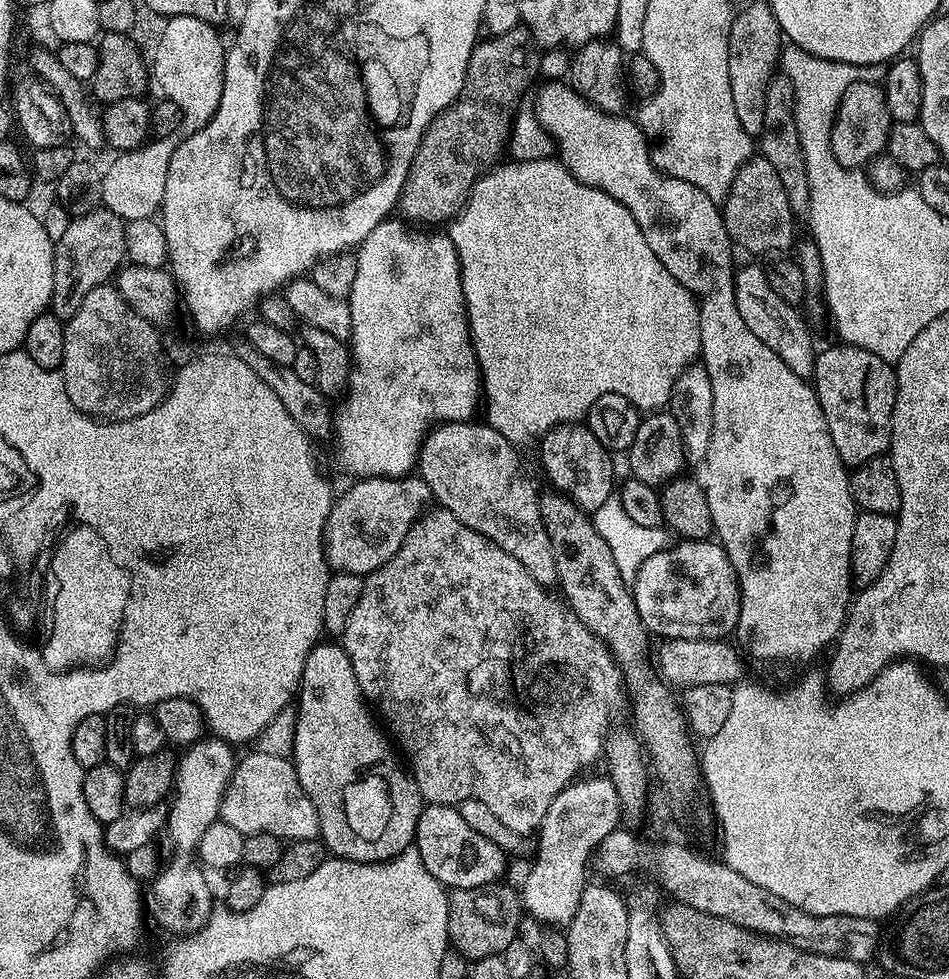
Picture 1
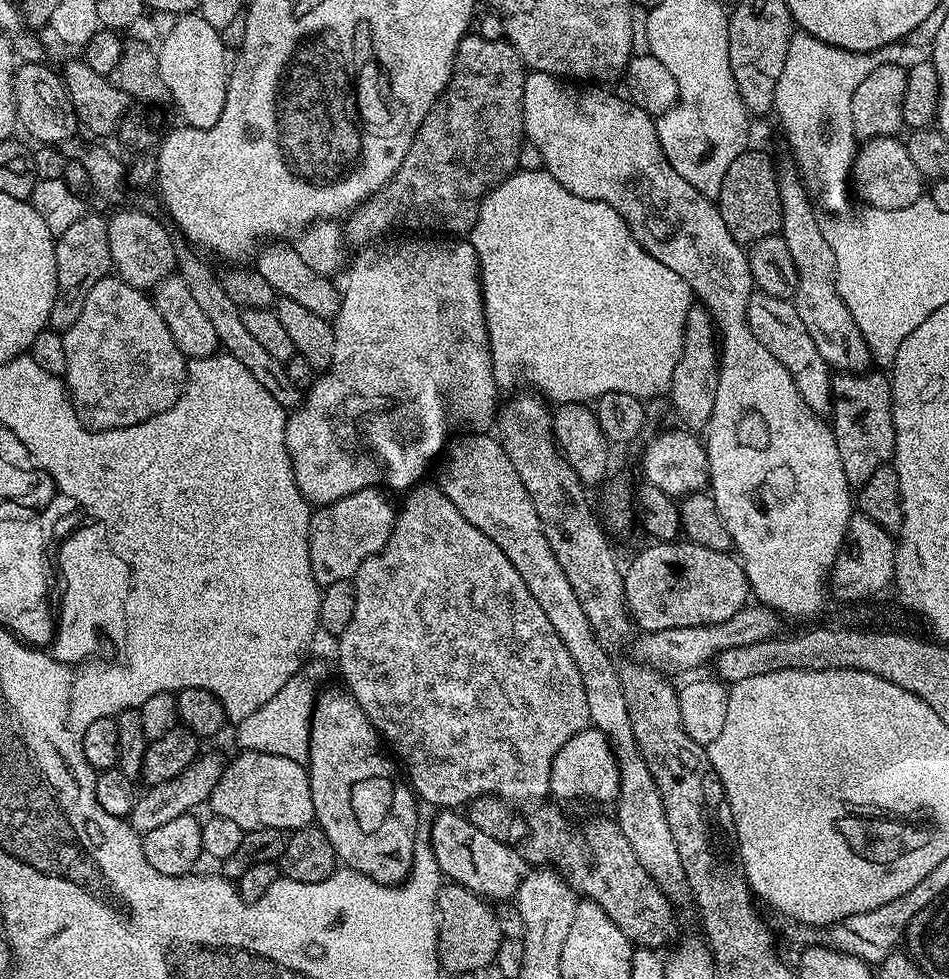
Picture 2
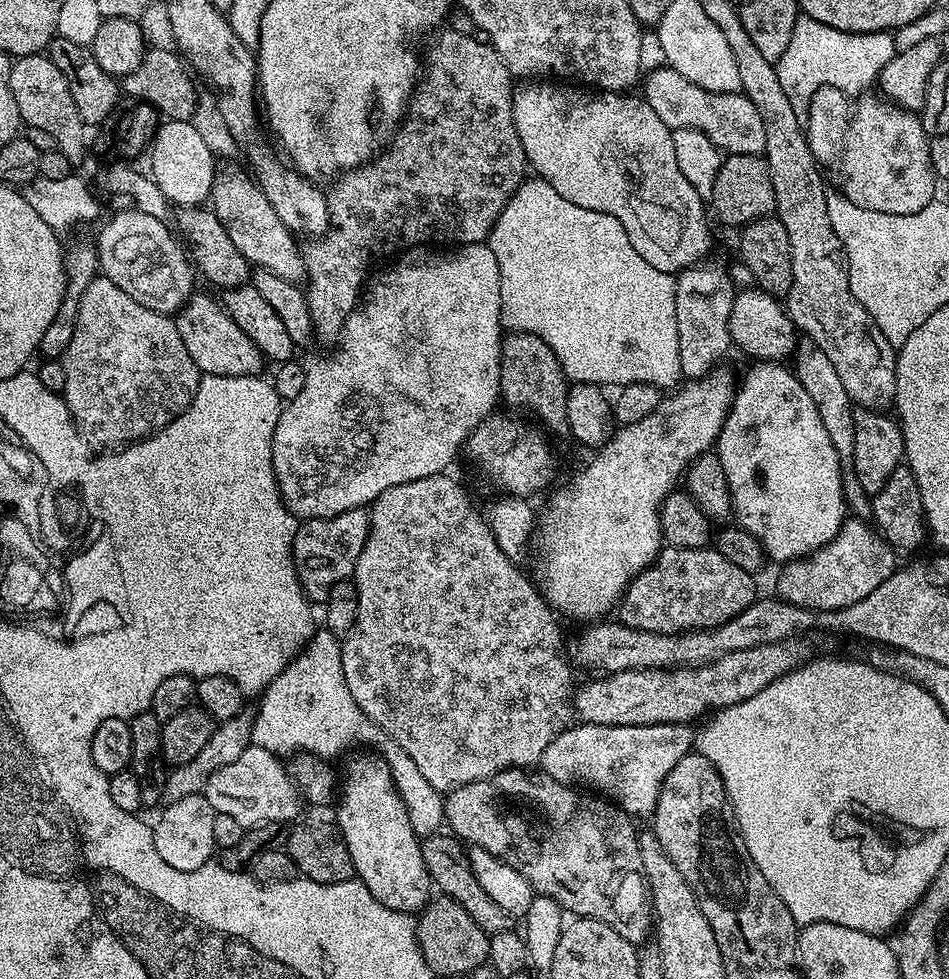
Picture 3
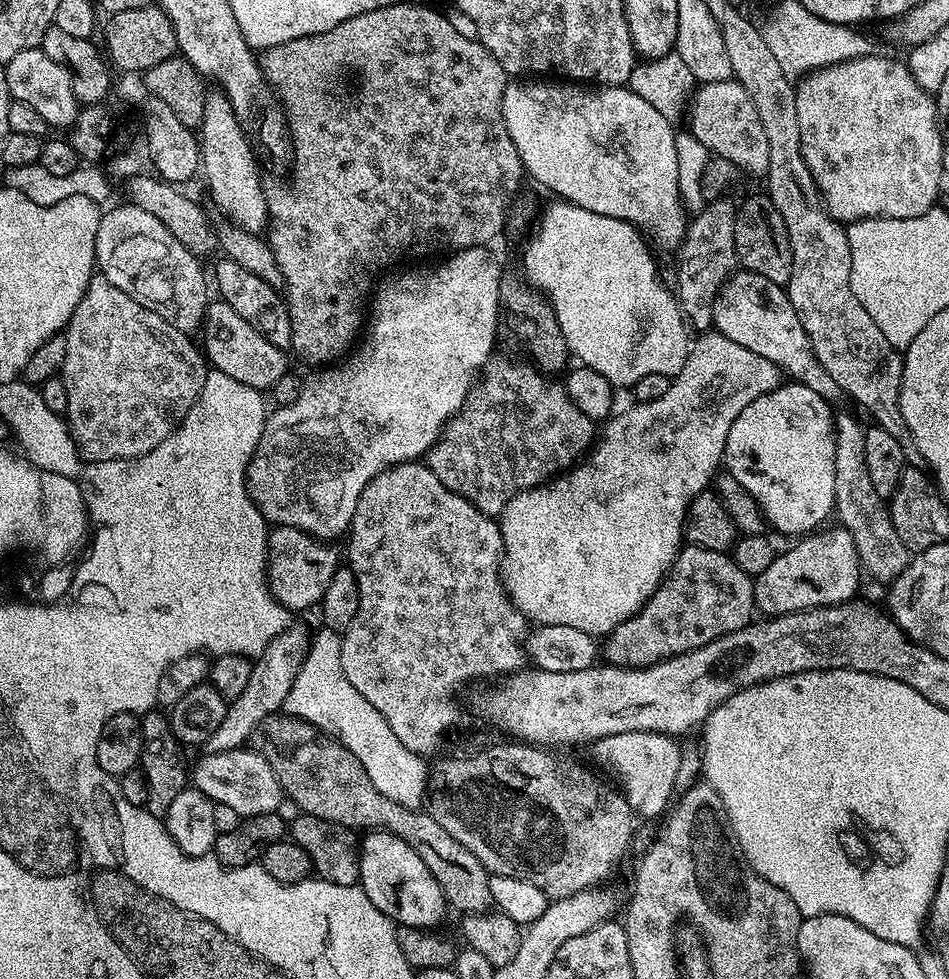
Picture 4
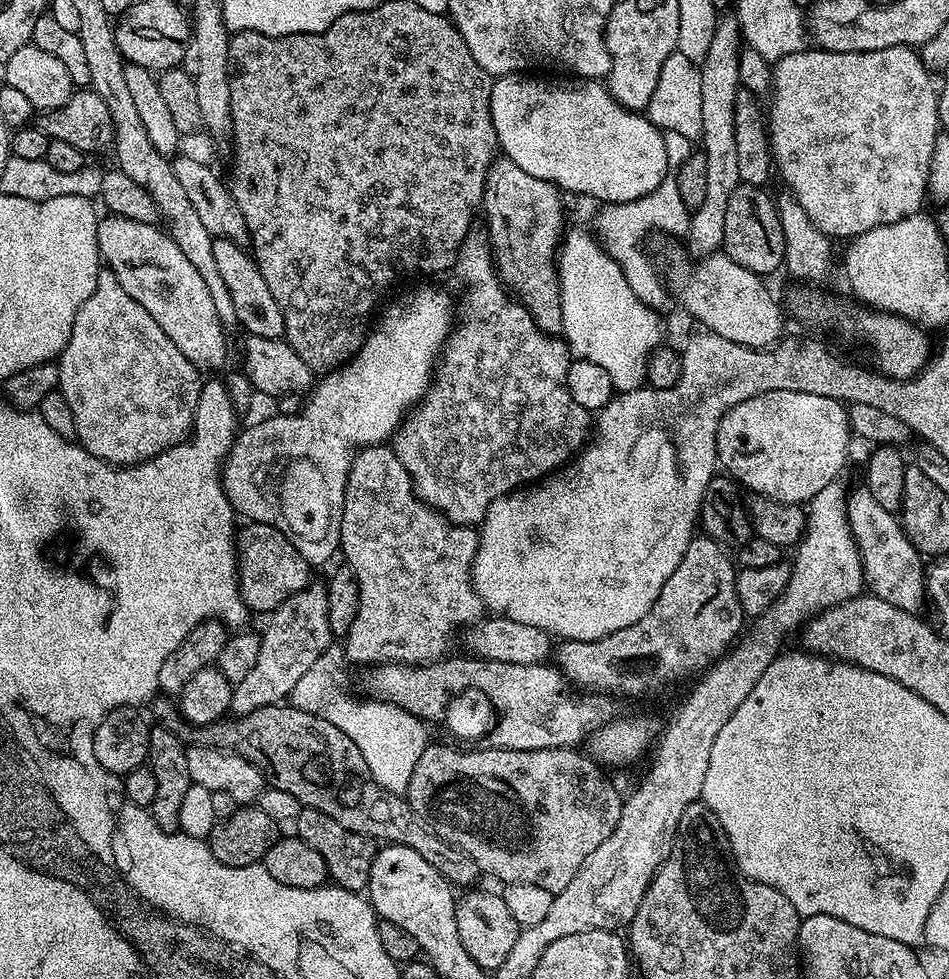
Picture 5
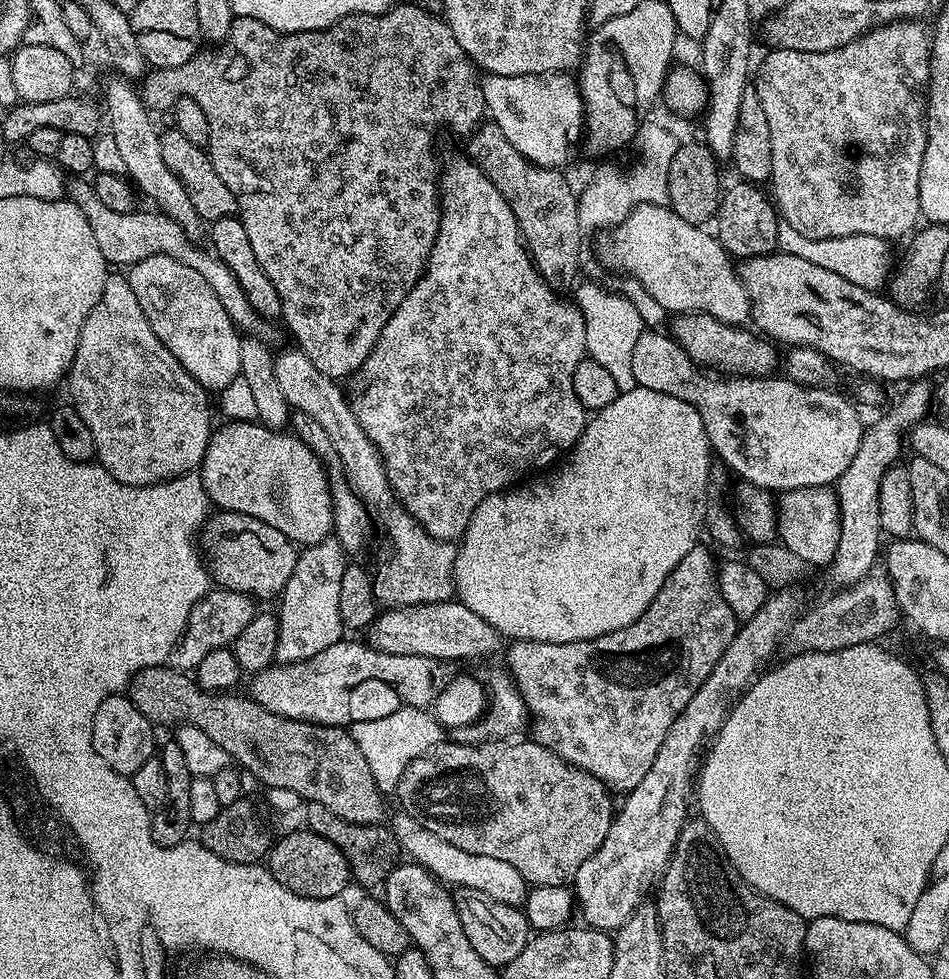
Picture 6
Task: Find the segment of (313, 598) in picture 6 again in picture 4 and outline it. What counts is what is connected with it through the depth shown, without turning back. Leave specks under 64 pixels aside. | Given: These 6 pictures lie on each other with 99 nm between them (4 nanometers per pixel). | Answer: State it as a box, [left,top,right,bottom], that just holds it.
[206,622,310,752]

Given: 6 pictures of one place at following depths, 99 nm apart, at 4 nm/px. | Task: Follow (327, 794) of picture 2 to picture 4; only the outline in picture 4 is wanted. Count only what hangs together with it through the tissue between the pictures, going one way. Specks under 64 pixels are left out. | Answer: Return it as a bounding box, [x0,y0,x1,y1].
[359,830,446,930]

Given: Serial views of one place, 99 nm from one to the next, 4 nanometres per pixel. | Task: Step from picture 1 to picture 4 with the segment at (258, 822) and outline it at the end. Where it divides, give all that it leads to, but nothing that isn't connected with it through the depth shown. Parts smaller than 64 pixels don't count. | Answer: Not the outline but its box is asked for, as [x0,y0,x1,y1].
[190,746,281,818]

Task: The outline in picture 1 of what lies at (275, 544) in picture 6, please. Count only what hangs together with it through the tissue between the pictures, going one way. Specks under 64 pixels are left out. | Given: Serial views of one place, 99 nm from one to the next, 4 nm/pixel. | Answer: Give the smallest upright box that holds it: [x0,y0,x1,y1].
[324,474,432,577]

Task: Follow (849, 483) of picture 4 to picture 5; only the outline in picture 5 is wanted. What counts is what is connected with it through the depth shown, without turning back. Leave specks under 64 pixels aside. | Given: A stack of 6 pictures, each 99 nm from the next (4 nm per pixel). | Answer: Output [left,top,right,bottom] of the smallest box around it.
[848,486,926,613]

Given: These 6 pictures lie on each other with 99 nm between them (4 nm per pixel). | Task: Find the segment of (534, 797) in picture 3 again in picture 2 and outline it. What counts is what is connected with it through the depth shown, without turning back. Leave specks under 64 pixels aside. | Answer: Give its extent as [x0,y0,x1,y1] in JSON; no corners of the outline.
[466,796,676,950]

